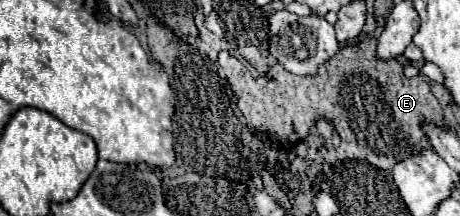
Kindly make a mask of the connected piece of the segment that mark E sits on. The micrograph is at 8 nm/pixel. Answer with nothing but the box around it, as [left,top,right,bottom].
[219,37,443,169]

